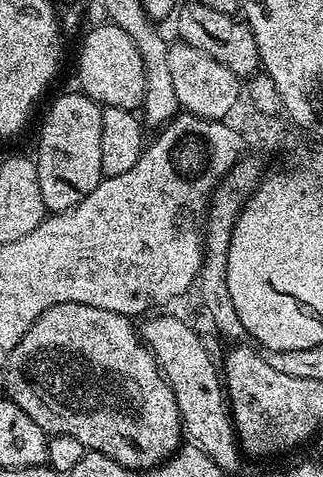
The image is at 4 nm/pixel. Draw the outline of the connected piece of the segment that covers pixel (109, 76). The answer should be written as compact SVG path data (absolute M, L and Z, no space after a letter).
M111 22L97 23L90 28L80 44L80 57L76 60L79 91L104 108L139 109L144 103L146 70L138 55L138 46L134 46L134 38Z

